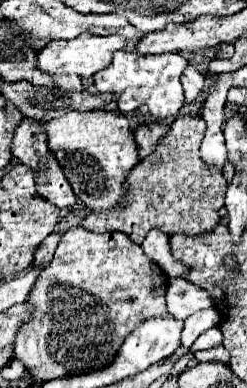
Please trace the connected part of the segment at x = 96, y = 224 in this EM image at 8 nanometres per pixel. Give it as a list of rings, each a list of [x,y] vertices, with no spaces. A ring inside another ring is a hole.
[[[181,115],[171,123],[167,137],[163,137],[157,149],[141,159],[141,163],[131,171],[125,181],[125,195],[123,205],[101,213],[89,213],[81,227],[97,233],[105,231],[121,231],[129,235],[131,241],[141,245],[145,235],[151,229],[159,229],[167,235],[183,233],[183,235],[197,235],[207,233],[213,225],[219,223],[217,203],[219,209],[223,207],[227,181],[223,171],[213,169],[213,165],[205,165],[199,157],[199,147],[205,135],[205,121],[201,117]]]

